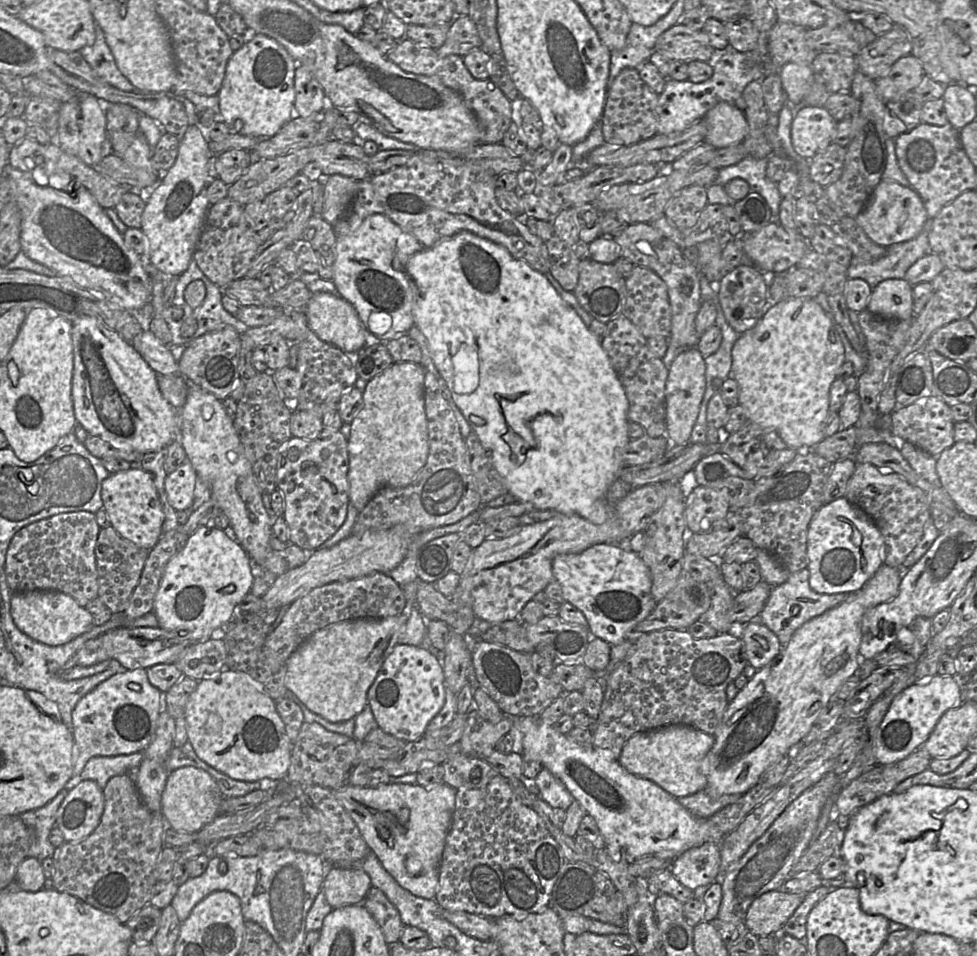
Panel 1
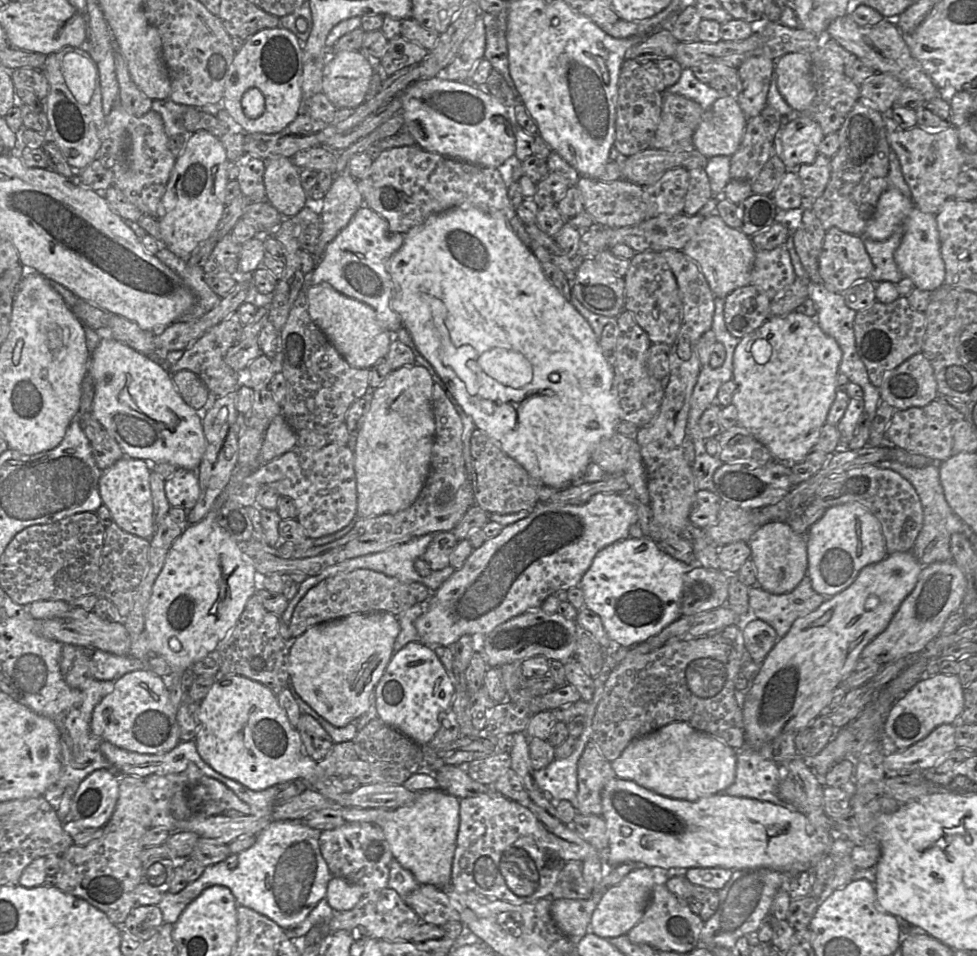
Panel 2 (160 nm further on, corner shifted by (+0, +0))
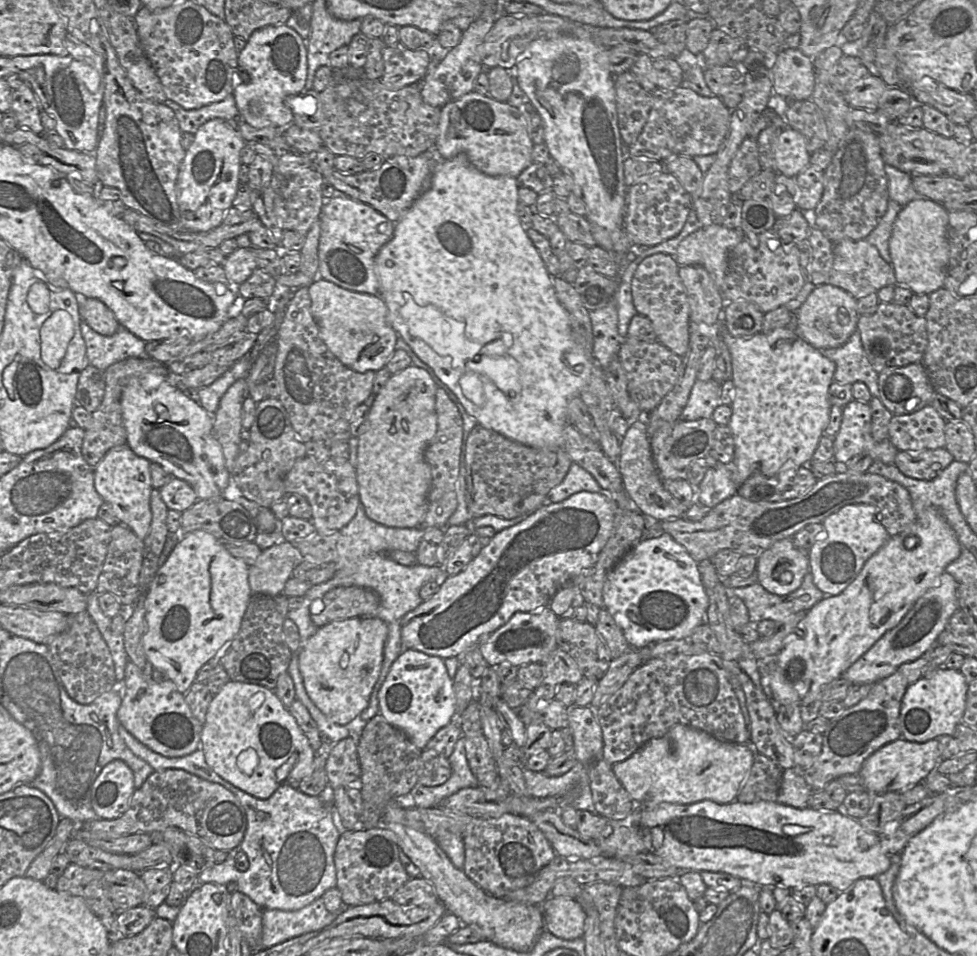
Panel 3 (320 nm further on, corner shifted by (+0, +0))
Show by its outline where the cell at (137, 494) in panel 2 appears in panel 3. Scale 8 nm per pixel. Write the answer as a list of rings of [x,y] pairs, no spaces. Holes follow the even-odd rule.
[[[124,444],[110,449],[94,468],[96,491],[104,502],[111,505],[118,522],[128,527],[142,541],[149,533],[152,520],[150,463]]]

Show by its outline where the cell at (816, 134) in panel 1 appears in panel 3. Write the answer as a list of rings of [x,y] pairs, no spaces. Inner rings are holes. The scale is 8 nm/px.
[[[789,126],[782,128],[775,149],[776,171],[795,178],[811,165],[810,157],[804,136]]]

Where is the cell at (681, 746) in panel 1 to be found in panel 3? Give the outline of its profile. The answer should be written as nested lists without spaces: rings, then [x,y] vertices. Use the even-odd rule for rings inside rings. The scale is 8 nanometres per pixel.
[[[675,724],[663,736],[647,741],[628,759],[613,764],[612,770],[640,808],[703,800],[727,804],[737,798],[753,762],[748,744],[721,741],[702,730]]]

